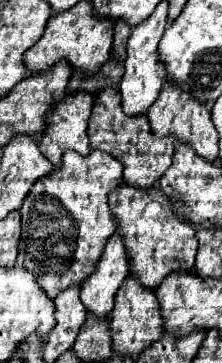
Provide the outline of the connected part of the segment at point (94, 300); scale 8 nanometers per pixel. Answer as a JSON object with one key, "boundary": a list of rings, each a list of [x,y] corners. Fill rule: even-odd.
{"boundary":[[[110,236],[102,260],[98,260],[98,268],[94,268],[94,276],[82,284],[82,302],[96,316],[106,316],[114,308],[114,296],[126,278],[126,248],[122,248],[122,240],[118,236]]]}

